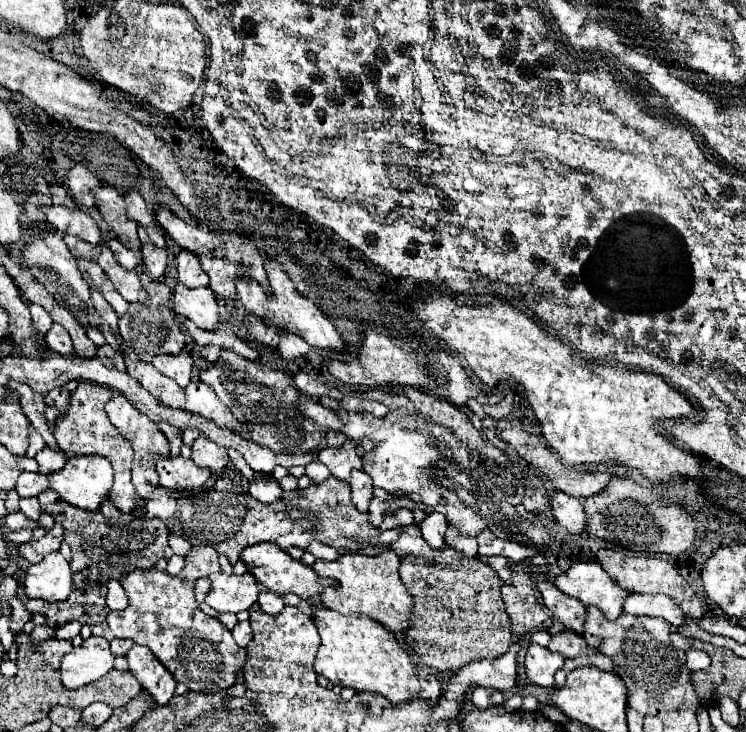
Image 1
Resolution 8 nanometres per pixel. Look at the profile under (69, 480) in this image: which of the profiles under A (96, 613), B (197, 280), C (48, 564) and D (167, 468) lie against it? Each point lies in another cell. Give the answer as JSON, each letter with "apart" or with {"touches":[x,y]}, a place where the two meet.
{"A":{"touches":[77,506]},"B":"apart","C":"apart","D":"apart"}

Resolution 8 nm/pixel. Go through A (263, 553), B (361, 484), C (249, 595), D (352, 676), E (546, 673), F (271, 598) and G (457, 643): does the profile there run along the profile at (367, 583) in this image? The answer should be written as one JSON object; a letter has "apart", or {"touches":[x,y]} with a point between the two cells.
{"A":{"touches":[324,577]},"B":"apart","C":"apart","D":{"touches":[357,614]},"E":"apart","F":"apart","G":{"touches":[409,594]}}

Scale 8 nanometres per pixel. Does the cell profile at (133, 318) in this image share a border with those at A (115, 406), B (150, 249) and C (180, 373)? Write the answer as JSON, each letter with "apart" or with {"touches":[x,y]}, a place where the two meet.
{"A":"apart","B":{"touches":[151,277]},"C":{"touches":[170,354]}}

